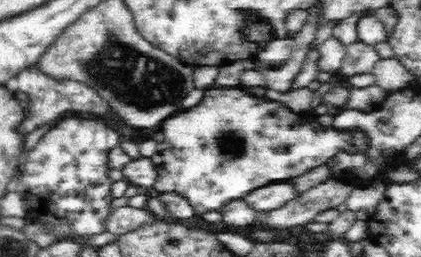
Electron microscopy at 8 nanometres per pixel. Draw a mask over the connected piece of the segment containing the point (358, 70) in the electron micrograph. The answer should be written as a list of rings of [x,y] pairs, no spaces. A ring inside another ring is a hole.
[[[361,41],[345,47],[345,56],[341,66],[341,74],[353,77],[359,74],[372,74],[380,54],[369,44]]]

